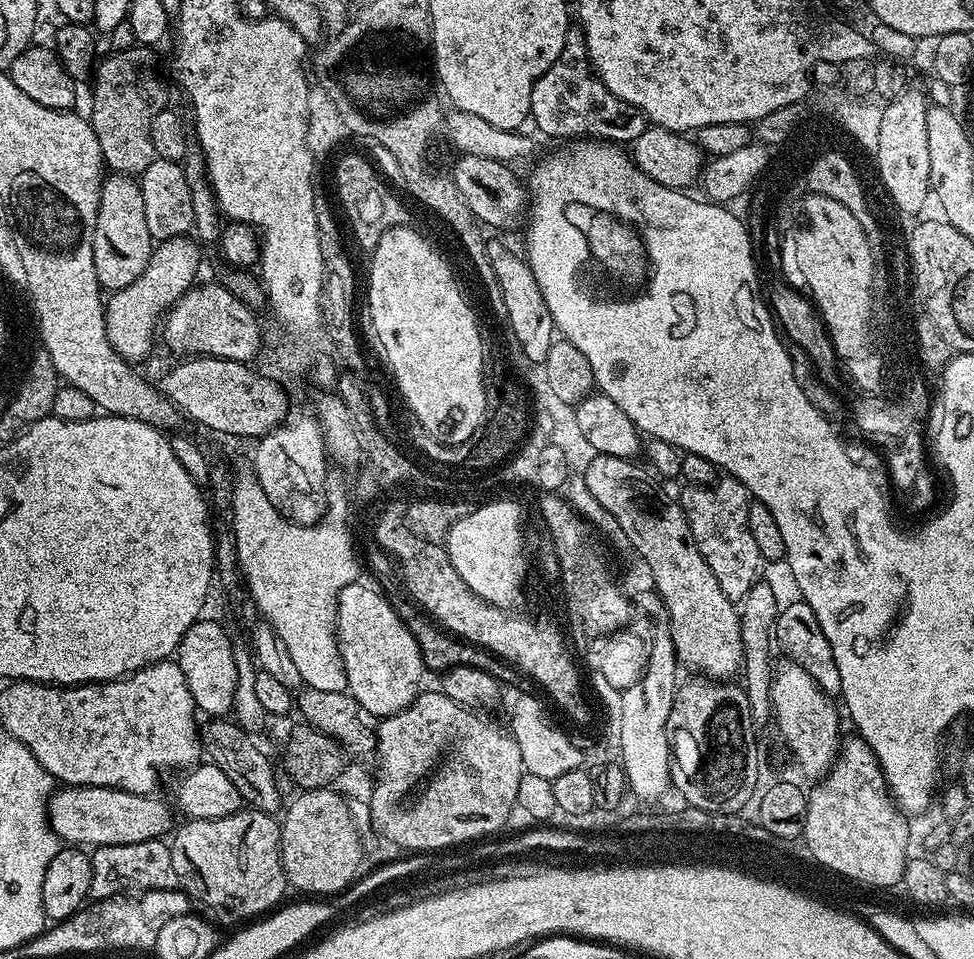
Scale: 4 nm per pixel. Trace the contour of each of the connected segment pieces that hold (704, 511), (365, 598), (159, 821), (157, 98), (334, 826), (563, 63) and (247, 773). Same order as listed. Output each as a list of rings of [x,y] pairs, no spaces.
[[[722,476],[706,487],[685,485],[678,503],[691,527],[691,536],[699,553],[707,562],[722,592],[735,603],[741,603],[751,586],[757,581],[756,572],[762,566],[758,545],[748,524],[752,501],[748,491],[737,479]]]
[[[357,582],[346,586],[336,600],[336,644],[340,648],[342,666],[346,670],[347,691],[357,701],[365,713],[383,718],[401,712],[410,706],[420,695],[426,669],[418,642],[407,629],[402,618],[393,610],[383,591],[371,588],[368,584]]]
[[[71,786],[53,791],[46,809],[48,821],[61,841],[68,846],[126,846],[134,842],[159,840],[173,831],[171,803],[152,796],[130,794],[126,790],[106,786]]]
[[[133,45],[110,58],[95,69],[92,83],[92,114],[88,116],[98,138],[105,165],[117,175],[139,176],[157,159],[150,128],[154,118],[167,107],[168,94],[158,76],[158,60],[151,47]]]
[[[314,788],[301,791],[296,801],[287,808],[280,824],[280,857],[284,867],[287,883],[301,888],[304,894],[320,894],[316,892],[333,892],[339,894],[357,879],[360,868],[360,831],[354,826],[354,818],[348,809],[348,800],[335,792],[336,788]]]
[[[579,26],[569,27],[566,42],[562,46],[562,54],[534,82],[530,94],[531,123],[536,123],[540,132],[548,136],[557,136],[560,142],[568,142],[573,138],[591,138],[593,140],[611,140],[621,146],[631,145],[650,126],[647,120],[630,102],[622,102],[614,98],[594,78],[588,62],[588,47],[584,41],[584,30]]]
[[[212,718],[208,725],[199,729],[203,751],[207,759],[238,786],[238,794],[245,805],[257,808],[260,812],[276,814],[280,808],[280,788],[276,785],[276,772],[264,752],[255,744],[253,737],[245,732],[232,718]]]

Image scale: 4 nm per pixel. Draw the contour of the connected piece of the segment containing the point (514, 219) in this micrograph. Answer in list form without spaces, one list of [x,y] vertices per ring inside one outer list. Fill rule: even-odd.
[[[462,154],[458,159],[454,168],[452,166],[453,179],[473,216],[483,225],[500,230],[510,230],[519,223],[521,225],[530,197],[523,181],[519,181],[512,172],[514,170],[496,159],[484,159],[478,155]]]

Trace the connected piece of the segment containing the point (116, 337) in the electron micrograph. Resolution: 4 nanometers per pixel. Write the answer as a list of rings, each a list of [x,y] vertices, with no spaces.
[[[179,236],[159,241],[146,262],[146,270],[125,288],[115,289],[104,305],[106,334],[114,350],[124,360],[144,360],[152,352],[152,343],[157,343],[158,329],[177,298],[197,283],[200,272],[200,248],[188,236]]]

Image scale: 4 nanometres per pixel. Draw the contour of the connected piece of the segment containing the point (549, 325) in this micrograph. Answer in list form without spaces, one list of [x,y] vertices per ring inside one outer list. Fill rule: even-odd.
[[[489,239],[487,245],[489,262],[497,276],[497,286],[501,288],[502,298],[505,299],[506,314],[509,315],[519,351],[522,354],[524,351],[524,356],[528,360],[542,362],[550,350],[556,332],[550,306],[546,306],[546,298],[542,298],[542,290],[538,290],[538,282],[523,255],[515,256],[510,249],[503,248],[496,240]]]

